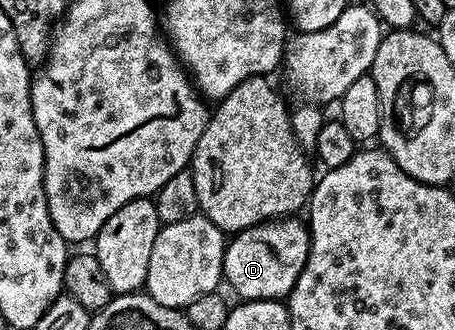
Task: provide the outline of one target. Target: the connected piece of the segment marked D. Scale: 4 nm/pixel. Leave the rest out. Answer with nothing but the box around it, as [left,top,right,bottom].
[222,216,310,302]

